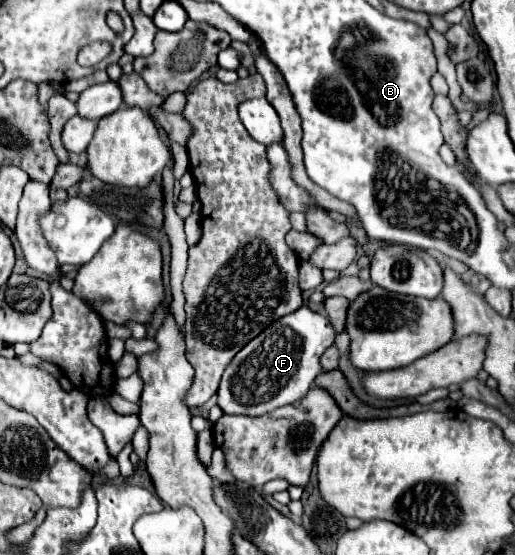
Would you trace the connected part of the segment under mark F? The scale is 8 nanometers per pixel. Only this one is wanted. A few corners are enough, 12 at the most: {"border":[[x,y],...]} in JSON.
{"border":[[308,306],[278,318],[226,366],[224,414],[300,400],[334,328]]}

